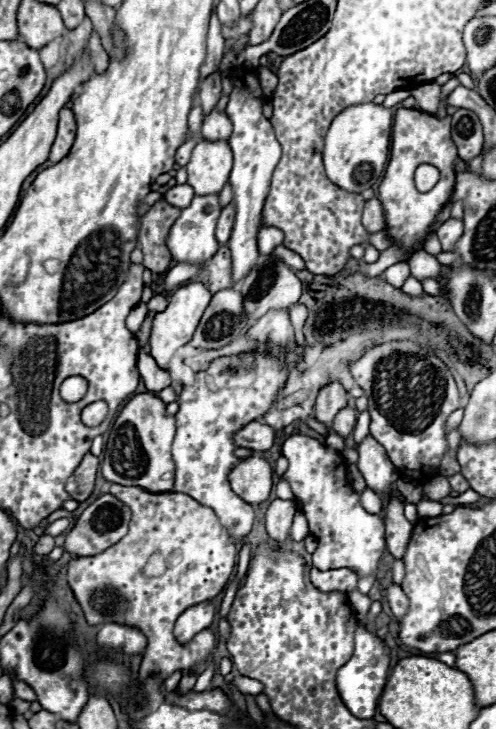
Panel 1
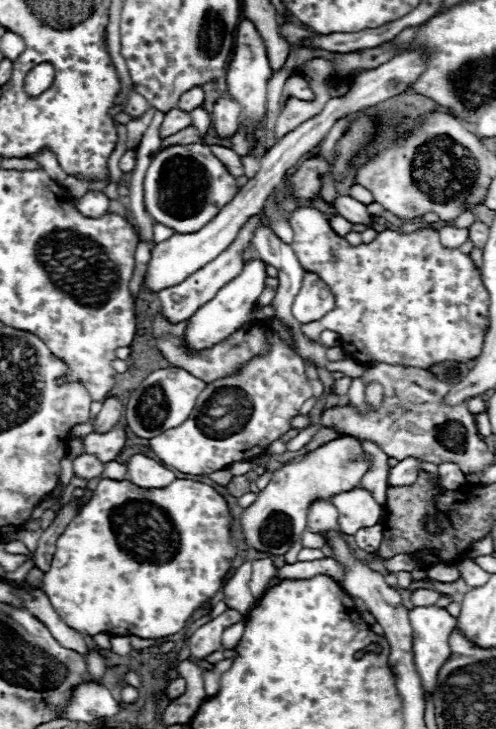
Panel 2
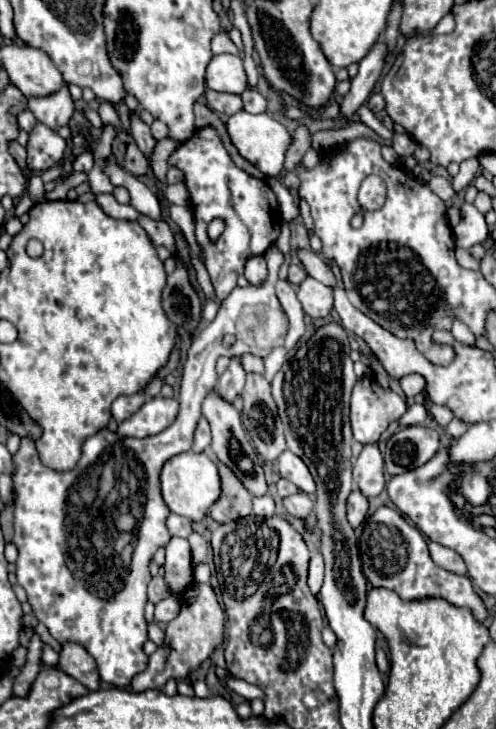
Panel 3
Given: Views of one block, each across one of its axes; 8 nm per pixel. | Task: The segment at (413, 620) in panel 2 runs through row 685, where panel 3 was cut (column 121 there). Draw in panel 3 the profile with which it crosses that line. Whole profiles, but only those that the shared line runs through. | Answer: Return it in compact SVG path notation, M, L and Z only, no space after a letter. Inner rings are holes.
M150 398L136 414L118 424L118 436L146 438L166 430L178 414L178 402L174 398Z

